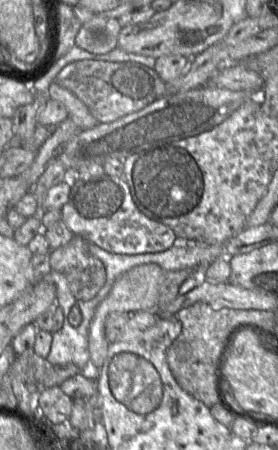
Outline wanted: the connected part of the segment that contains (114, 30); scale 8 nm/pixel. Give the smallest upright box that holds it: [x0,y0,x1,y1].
[76,16,122,54]

